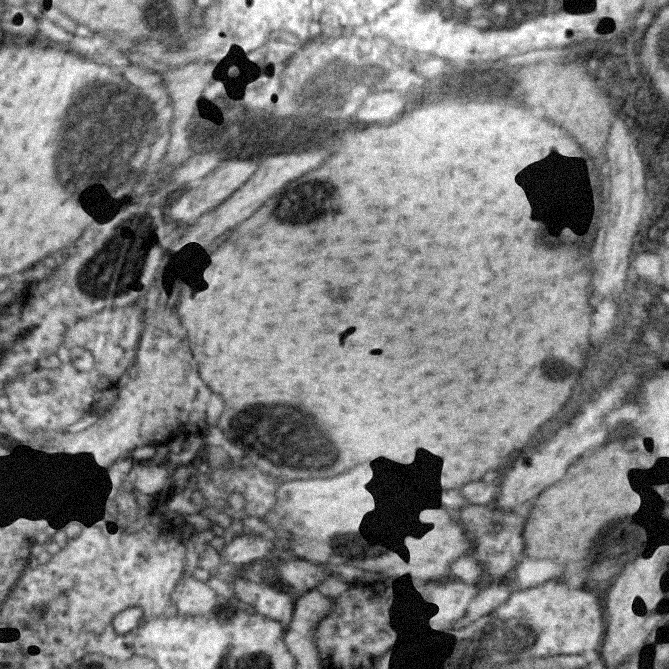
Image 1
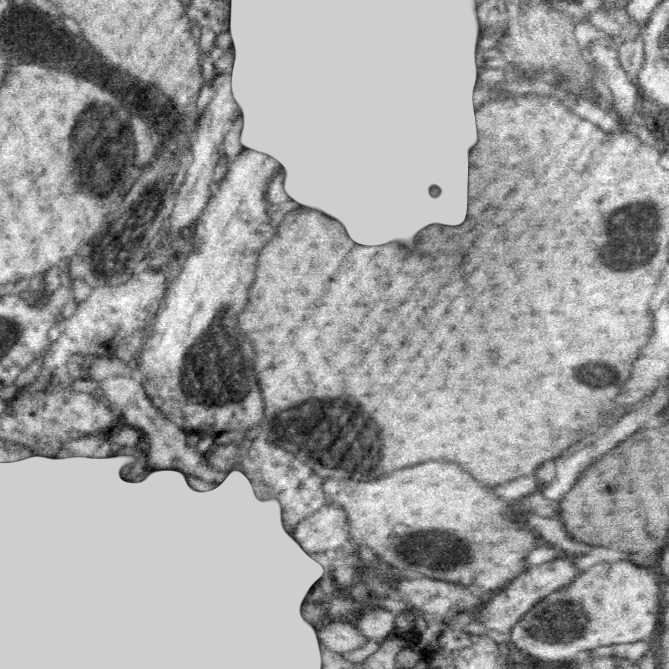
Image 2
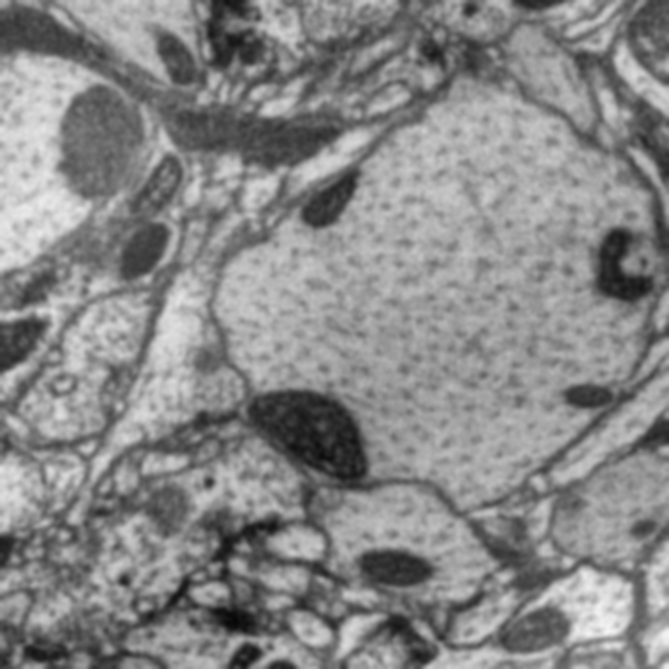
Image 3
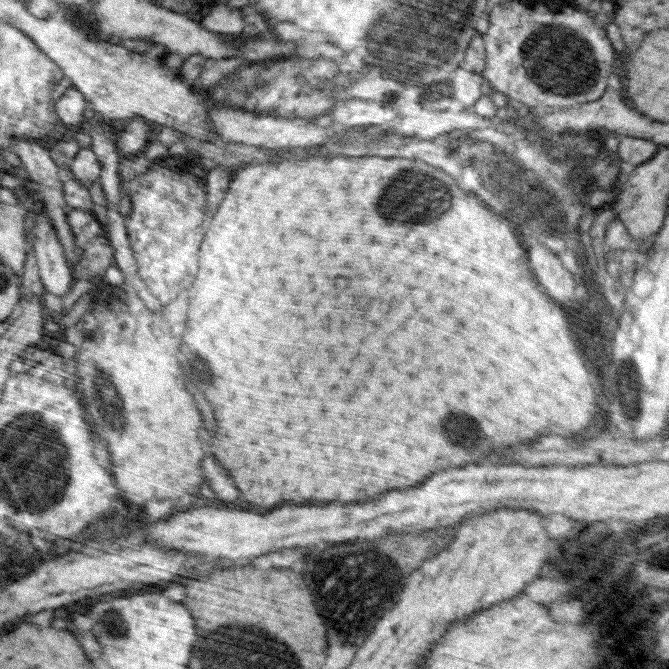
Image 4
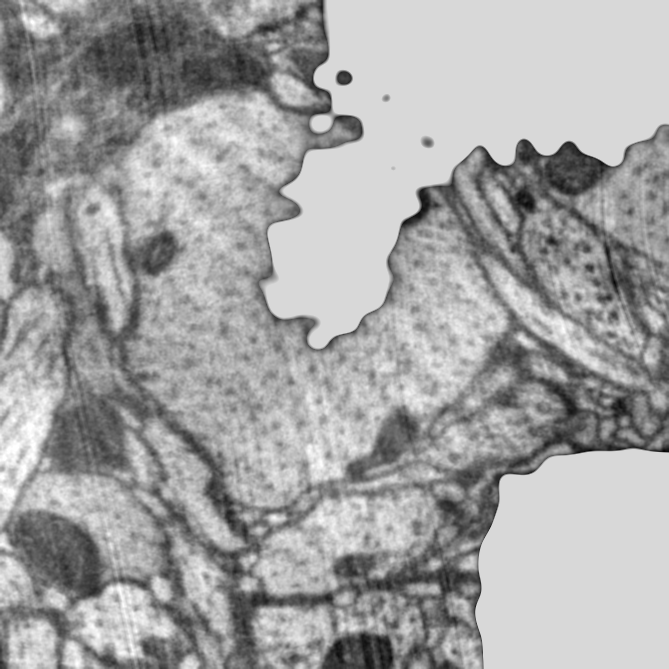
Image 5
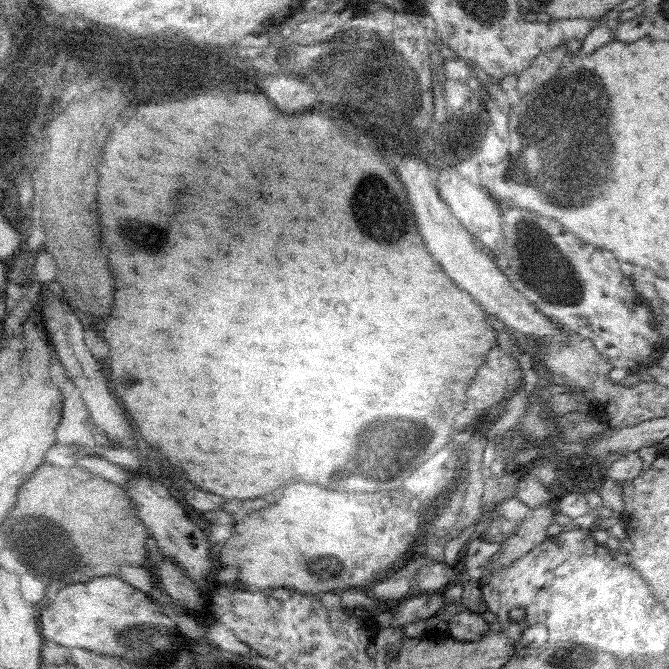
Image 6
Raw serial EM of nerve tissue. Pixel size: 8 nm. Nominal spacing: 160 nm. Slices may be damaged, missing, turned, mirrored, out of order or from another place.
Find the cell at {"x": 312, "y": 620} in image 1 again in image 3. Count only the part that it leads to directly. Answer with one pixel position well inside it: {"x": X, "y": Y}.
{"x": 359, "y": 628}

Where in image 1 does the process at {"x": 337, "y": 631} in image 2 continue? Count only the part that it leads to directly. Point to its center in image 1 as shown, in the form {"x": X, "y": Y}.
{"x": 277, "y": 606}

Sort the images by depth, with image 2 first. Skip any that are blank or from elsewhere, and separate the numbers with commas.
2, 3, 1, 6, 5, 4

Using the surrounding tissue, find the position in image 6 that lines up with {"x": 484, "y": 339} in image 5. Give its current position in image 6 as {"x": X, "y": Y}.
{"x": 492, "y": 360}

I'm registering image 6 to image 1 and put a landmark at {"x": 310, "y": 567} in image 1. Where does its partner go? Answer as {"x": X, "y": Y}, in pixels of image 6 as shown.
{"x": 348, "y": 587}

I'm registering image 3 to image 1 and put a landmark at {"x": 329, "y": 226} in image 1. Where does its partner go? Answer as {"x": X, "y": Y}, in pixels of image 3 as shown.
{"x": 331, "y": 232}

